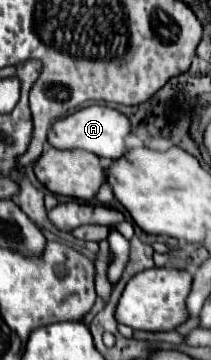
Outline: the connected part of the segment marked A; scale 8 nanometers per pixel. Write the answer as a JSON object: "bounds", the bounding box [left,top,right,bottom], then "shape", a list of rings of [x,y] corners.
{"bounds":[49,105,133,159],"shape":[[[89,105],[85,109],[79,109],[77,113],[59,119],[53,123],[49,133],[49,143],[55,149],[83,149],[99,155],[101,159],[119,159],[125,155],[125,135],[133,131],[129,117],[125,117],[121,111],[111,109],[107,105]]]}

